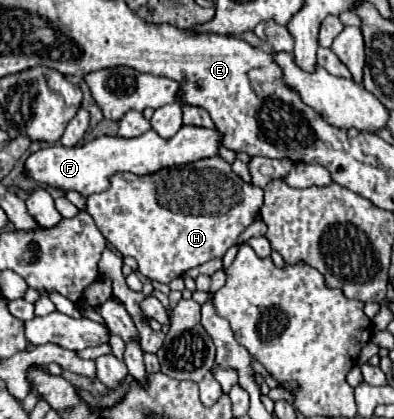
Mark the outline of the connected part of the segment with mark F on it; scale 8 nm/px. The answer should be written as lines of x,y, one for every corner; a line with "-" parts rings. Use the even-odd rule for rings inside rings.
182,125
182,129
172,139
162,139
158,133
146,131
144,135
132,137
132,139
124,139
118,135
114,137
102,135
76,147
48,145
44,149
38,149
26,159
24,175
28,179
34,179
36,183
56,187
62,191
78,191
80,195
88,197
92,193
106,191
110,187
110,177
122,171
128,171
134,175
152,175
166,167
186,165
206,157
214,157
218,153
220,137
222,135
216,129

